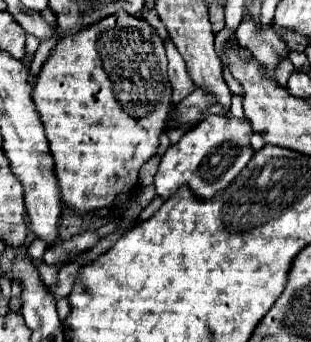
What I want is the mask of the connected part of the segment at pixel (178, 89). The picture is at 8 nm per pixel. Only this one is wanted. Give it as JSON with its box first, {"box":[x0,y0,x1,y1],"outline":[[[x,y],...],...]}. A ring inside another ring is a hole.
{"box":[165,37,195,103],"outline":[[[167,37],[165,39],[165,51],[169,59],[169,81],[173,85],[173,103],[179,103],[185,95],[189,95],[195,89],[195,83],[191,81],[183,57],[177,53],[173,41]]]}

